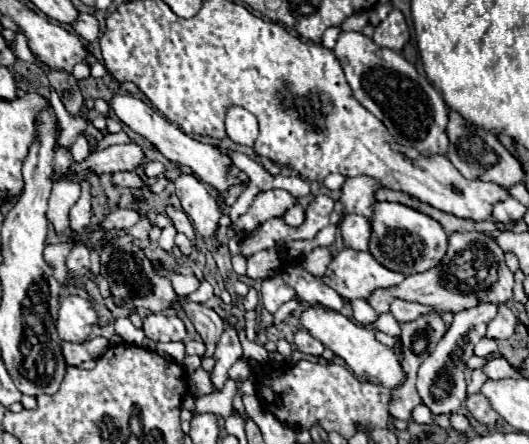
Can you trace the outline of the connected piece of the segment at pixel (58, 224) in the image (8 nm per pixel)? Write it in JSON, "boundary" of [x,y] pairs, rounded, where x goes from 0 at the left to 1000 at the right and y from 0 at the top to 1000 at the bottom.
{"boundary":[[[117,401],[110,410],[102,410],[98,419],[98,437],[91,446],[91,495],[102,505],[110,527],[125,527],[125,518],[132,514],[129,500],[129,477],[132,468],[144,459],[144,450],[151,446],[151,419]]]}

